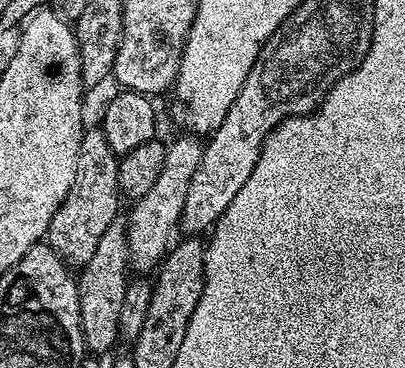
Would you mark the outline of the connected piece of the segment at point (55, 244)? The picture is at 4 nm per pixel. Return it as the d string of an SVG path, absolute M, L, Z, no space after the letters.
M100 126L86 127L81 134L79 146L79 162L75 166L75 182L71 182L71 190L67 190L67 198L51 218L51 226L47 243L57 252L59 259L65 261L70 269L80 270L87 262L91 262L91 254L99 247L107 226L118 219L117 200L117 161L118 153L107 146L107 138Z

